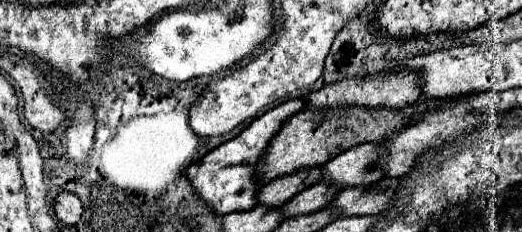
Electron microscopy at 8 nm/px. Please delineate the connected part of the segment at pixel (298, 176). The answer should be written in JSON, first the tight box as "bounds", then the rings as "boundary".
{"bounds":[257,167,321,209],"boundary":[[[321,167],[303,169],[303,171],[297,171],[293,175],[273,179],[259,189],[257,201],[259,201],[259,205],[271,205],[273,209],[281,207],[283,203],[293,199],[303,189],[315,185],[319,179],[321,179]]]}

